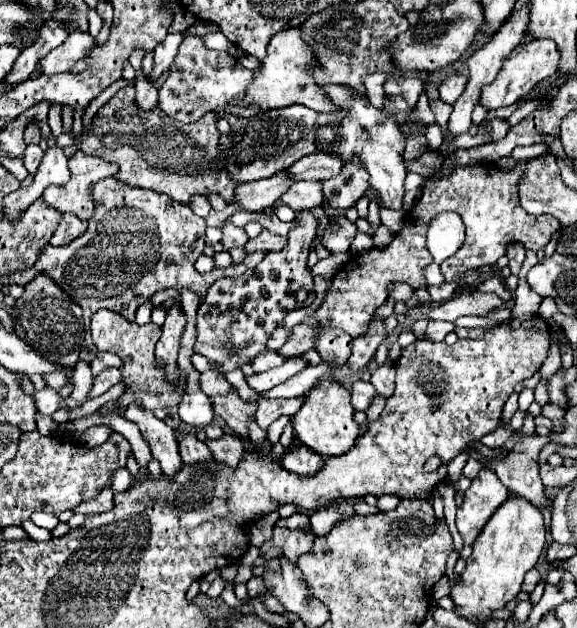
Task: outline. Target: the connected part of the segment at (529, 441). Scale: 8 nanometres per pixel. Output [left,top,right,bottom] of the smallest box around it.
[492,436,552,512]

